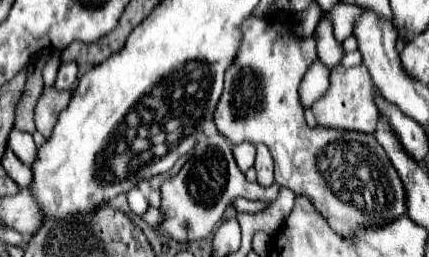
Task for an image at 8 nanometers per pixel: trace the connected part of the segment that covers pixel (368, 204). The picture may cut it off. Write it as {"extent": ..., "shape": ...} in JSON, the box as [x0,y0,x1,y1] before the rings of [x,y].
{"extent":[213,17,407,237],"shape":[[[249,17],[241,29],[241,49],[235,63],[225,73],[225,89],[213,113],[217,131],[227,137],[231,145],[239,145],[243,141],[267,145],[275,161],[275,183],[291,189],[295,195],[305,195],[307,199],[311,199],[315,209],[341,237],[355,237],[359,229],[387,225],[395,221],[395,217],[405,215],[407,197],[403,193],[403,183],[399,181],[399,173],[395,173],[395,167],[391,165],[391,161],[387,161],[387,153],[383,153],[373,135],[343,129],[311,129],[305,123],[303,107],[299,103],[299,83],[309,65],[317,59],[315,39],[299,39],[293,33],[293,23],[289,19],[285,23],[273,21],[271,25],[265,19]]]}

